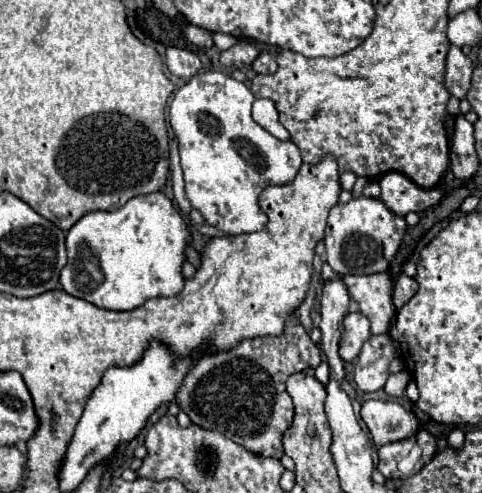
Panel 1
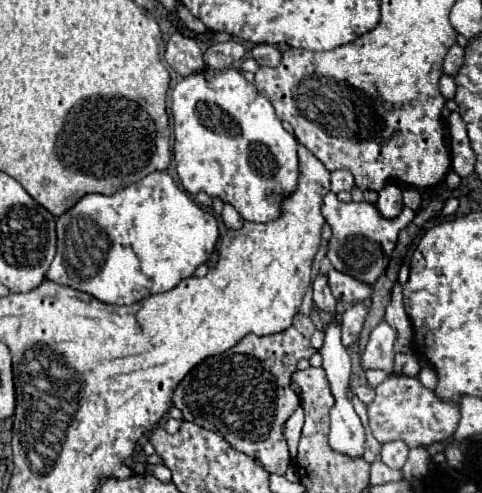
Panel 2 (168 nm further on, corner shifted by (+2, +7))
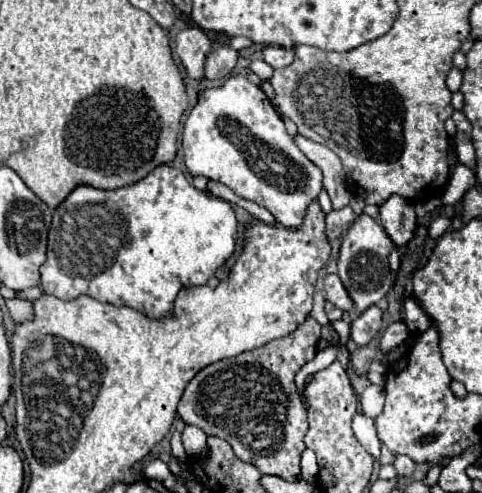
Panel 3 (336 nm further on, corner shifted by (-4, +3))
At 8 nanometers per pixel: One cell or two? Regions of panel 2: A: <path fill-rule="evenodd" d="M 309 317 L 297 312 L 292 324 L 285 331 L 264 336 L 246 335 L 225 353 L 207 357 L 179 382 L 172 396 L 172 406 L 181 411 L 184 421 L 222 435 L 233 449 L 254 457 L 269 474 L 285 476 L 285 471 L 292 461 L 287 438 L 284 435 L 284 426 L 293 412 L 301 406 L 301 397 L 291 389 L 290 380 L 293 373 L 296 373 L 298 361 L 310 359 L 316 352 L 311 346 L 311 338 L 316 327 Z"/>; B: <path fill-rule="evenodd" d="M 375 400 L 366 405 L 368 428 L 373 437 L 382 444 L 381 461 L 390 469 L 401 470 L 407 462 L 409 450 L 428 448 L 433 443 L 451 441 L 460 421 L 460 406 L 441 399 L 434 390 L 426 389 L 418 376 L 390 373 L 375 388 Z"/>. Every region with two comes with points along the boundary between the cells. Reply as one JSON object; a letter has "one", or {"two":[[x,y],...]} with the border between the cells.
{"A":"one","B":{"two":[[382,444],[391,440],[401,440],[410,449]]}}

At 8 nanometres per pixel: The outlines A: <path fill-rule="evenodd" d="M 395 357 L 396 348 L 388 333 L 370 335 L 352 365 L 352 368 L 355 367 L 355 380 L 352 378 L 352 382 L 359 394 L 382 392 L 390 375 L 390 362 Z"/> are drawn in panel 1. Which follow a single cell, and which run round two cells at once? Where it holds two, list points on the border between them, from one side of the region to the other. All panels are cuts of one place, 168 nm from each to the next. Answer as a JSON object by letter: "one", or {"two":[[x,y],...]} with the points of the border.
{"A":"one"}

